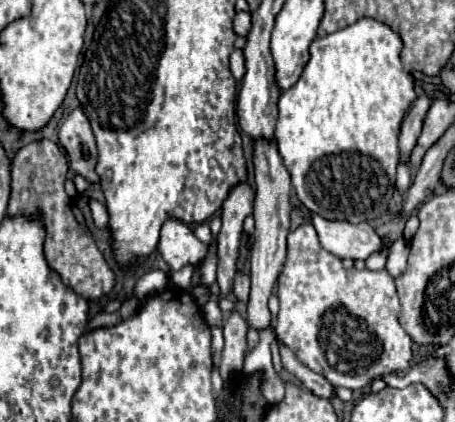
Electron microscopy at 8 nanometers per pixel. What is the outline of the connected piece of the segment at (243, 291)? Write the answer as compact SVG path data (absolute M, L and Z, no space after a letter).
M239 271L237 277L235 277L235 287L233 287L233 293L235 293L237 301L247 303L247 301L249 301L249 291L251 291L251 287L249 287L249 277Z

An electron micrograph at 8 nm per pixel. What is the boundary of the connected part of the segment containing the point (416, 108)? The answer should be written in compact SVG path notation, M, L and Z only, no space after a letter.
M423 95L413 103L409 113L405 115L403 125L401 125L401 135L399 135L399 151L401 151L403 159L409 159L409 153L417 143L417 137L421 133L421 127L423 127L423 121L425 121L425 115L427 115L431 103L433 103L433 99Z

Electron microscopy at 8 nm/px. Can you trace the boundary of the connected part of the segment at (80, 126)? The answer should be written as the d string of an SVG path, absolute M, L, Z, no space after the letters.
M81 107L73 109L65 119L65 123L61 125L59 143L67 151L69 165L75 173L83 175L87 181L99 181L95 173L95 165L97 165L95 135Z

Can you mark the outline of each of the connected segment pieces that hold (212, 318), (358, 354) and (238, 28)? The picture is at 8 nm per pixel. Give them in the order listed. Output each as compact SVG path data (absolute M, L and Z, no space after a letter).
M213 293L209 297L207 305L203 307L203 313L205 313L205 319L209 325L219 325L219 327L223 325L223 313L219 309L219 295L217 293Z
M311 223L287 237L287 261L279 275L277 339L289 347L311 371L327 377L335 387L363 389L373 379L409 369L411 337L399 323L401 303L393 277L381 271L345 269L341 259L325 251Z
M237 13L233 19L233 31L237 35L247 35L249 33L249 13Z

